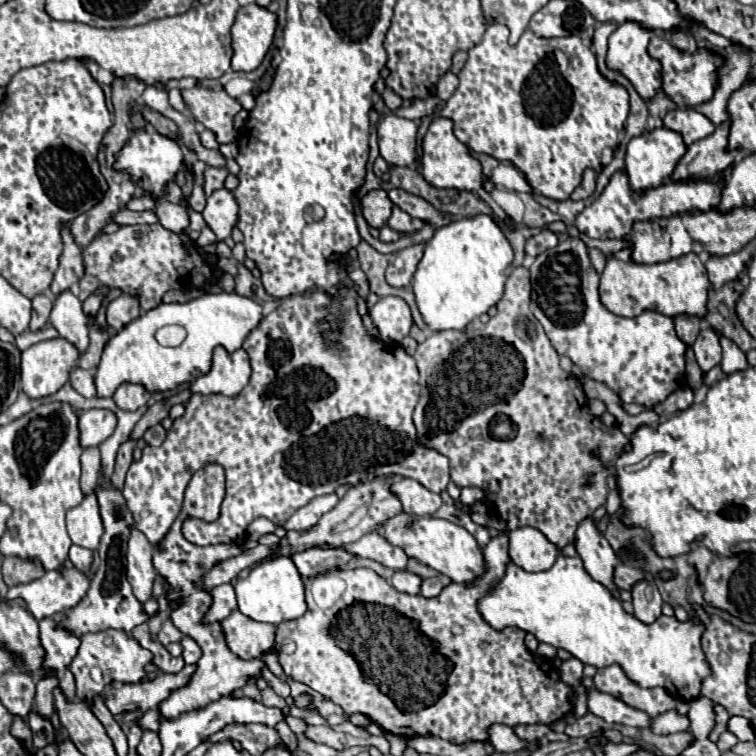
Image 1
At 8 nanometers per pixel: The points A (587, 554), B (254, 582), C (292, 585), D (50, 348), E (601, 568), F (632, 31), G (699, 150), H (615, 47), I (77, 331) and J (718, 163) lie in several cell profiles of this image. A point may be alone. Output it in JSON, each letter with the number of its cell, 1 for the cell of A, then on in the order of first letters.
{"A":1,"B":2,"C":2,"D":3,"E":1,"F":4,"G":5,"H":4,"I":6,"J":5}

